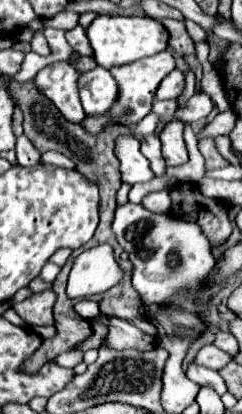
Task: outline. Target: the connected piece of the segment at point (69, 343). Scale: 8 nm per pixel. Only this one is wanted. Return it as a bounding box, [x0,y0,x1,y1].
[24,246,86,372]

